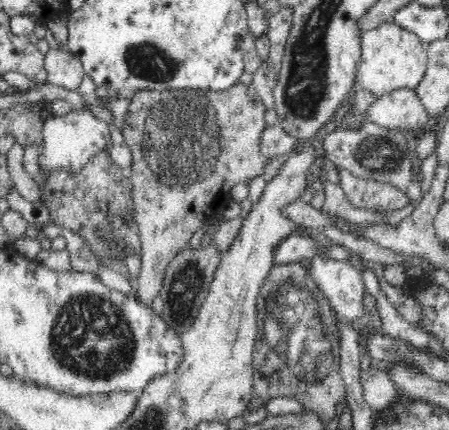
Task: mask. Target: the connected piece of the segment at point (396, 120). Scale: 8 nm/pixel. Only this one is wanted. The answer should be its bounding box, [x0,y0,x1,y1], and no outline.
[366,88,432,132]

